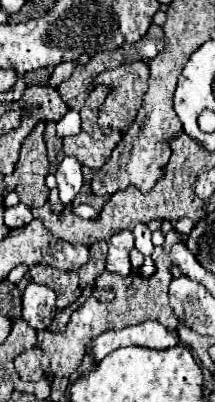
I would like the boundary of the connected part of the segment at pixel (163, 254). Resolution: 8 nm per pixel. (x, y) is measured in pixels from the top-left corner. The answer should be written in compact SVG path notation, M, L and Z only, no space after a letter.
M173 228L166 236L166 242L162 248L154 248L154 262L156 262L156 274L150 278L144 278L141 274L130 274L122 277L112 272L102 272L96 282L94 288L108 288L114 292L114 300L112 302L100 302L94 296L86 298L86 302L72 314L72 320L66 326L66 332L56 334L50 330L42 330L38 332L38 350L32 352L24 352L24 356L16 358L16 370L24 380L38 380L44 374L52 374L52 376L70 376L82 362L86 350L88 350L88 340L100 332L106 330L120 330L126 326L134 326L146 320L158 320L160 324L164 324L164 328L168 330L176 330L176 326L180 324L180 320L176 318L176 314L172 312L172 308L168 306L168 284L172 280L170 276L170 258L168 252L172 248L172 244L176 240L182 240L182 236Z

